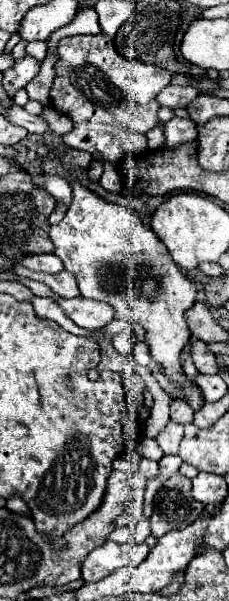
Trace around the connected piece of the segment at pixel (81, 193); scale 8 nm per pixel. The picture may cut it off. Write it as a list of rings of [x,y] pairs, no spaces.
[[[70,179],[70,187],[72,187],[72,201],[68,213],[58,225],[50,227],[50,239],[56,245],[54,253],[62,259],[64,269],[76,277],[80,293],[84,297],[112,305],[118,319],[124,319],[128,323],[138,323],[146,331],[144,343],[148,345],[150,355],[154,357],[154,361],[162,365],[162,371],[170,377],[170,381],[184,389],[188,403],[196,411],[204,403],[202,393],[194,381],[186,379],[184,369],[180,365],[180,351],[190,341],[186,311],[196,301],[194,283],[186,275],[182,275],[182,271],[174,265],[172,257],[168,255],[168,249],[164,249],[164,243],[160,243],[156,233],[152,233],[152,229],[136,213],[128,211],[124,205],[116,205],[98,197],[78,179]]]

